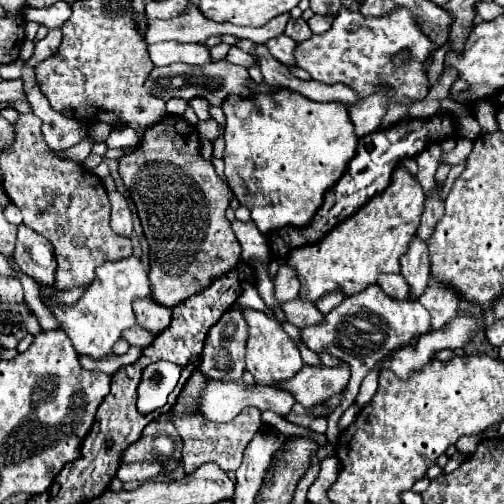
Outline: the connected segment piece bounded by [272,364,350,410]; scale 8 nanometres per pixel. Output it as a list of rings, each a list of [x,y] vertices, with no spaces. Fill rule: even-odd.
[[[304,366],[298,376],[292,376],[290,380],[282,384],[272,384],[276,388],[282,388],[294,396],[296,402],[300,402],[306,410],[318,402],[328,400],[330,396],[342,392],[346,388],[346,382],[350,380],[350,366]]]

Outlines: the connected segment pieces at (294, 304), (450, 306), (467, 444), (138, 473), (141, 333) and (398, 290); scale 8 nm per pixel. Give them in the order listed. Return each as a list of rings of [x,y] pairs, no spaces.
[[[294,298],[290,302],[284,302],[282,310],[284,310],[288,322],[298,326],[298,328],[306,328],[306,326],[316,324],[316,322],[322,320],[322,314],[318,312],[318,308],[312,302],[308,302],[308,300]]]
[[[428,284],[418,302],[422,302],[422,306],[430,312],[430,332],[436,332],[448,326],[448,322],[456,316],[460,300],[454,296],[454,292],[446,292],[446,288],[434,288],[434,284]]]
[[[462,436],[455,444],[457,450],[466,455],[472,455],[480,442],[482,441],[481,436]]]
[[[138,462],[138,464],[122,464],[116,472],[116,476],[122,480],[122,482],[128,482],[128,480],[138,480],[140,484],[148,482],[148,480],[154,480],[160,476],[160,470],[162,470],[162,464],[160,462]]]
[[[134,326],[134,328],[126,330],[126,332],[122,332],[122,338],[124,338],[130,346],[140,346],[140,348],[146,348],[146,346],[154,340],[154,334],[146,332],[146,330],[138,328],[138,326]]]
[[[383,274],[378,276],[378,286],[394,300],[406,300],[408,292],[406,292],[406,282],[402,280],[400,274]]]

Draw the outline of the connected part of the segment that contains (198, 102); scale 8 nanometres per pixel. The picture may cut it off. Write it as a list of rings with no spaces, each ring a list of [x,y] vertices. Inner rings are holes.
[[[196,98],[196,100],[190,100],[190,106],[194,108],[194,112],[196,112],[198,120],[206,122],[206,120],[210,120],[210,118],[212,118],[212,116],[210,116],[210,112],[208,112],[210,104],[206,104],[206,100],[202,100],[202,98]]]

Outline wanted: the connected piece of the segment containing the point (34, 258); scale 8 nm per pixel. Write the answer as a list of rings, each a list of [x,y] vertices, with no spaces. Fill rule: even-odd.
[[[20,224],[16,250],[12,258],[20,266],[20,270],[26,276],[30,276],[34,282],[42,286],[54,286],[56,260],[54,260],[52,244],[44,236],[34,234],[34,230]]]

